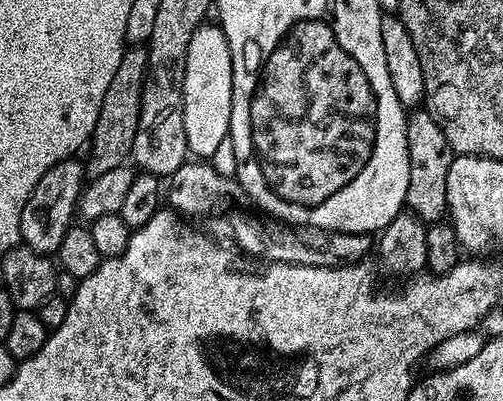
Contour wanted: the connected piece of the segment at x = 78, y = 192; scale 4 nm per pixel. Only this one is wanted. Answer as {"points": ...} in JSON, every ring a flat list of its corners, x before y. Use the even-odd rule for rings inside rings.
{"points":[[77,158,62,159,32,189,32,197,28,197,28,205,24,205,22,214,21,242,31,247,36,253,53,256,60,249,60,241,64,241,64,233,75,222,79,210,79,199,82,196,88,172]]}

